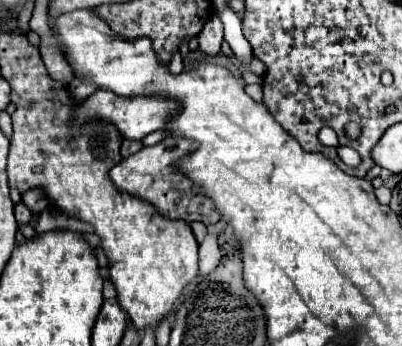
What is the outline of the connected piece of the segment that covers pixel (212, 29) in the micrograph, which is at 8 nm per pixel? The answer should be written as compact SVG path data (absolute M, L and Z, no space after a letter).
M212 16L202 32L198 34L200 40L200 50L206 54L218 54L220 52L220 44L222 44L222 22L218 16Z

